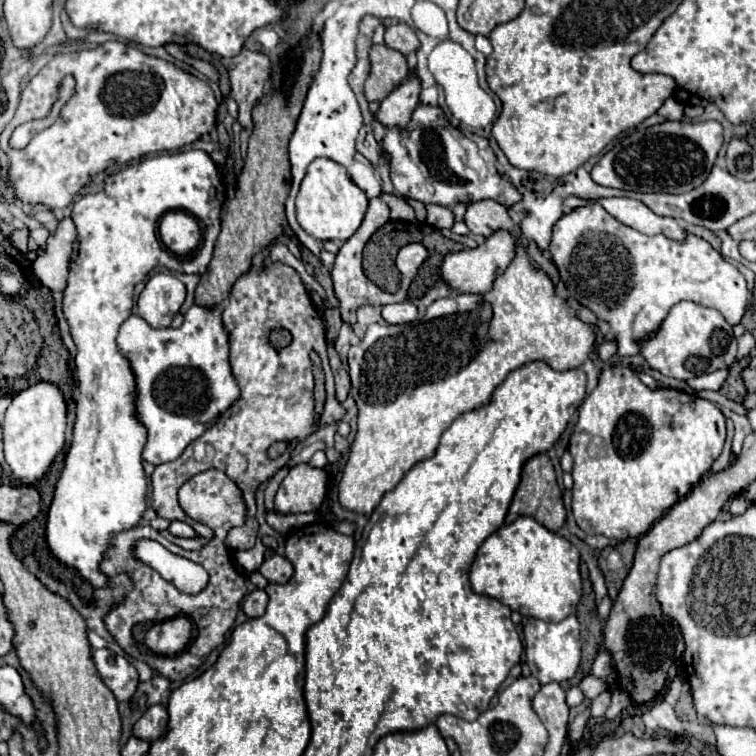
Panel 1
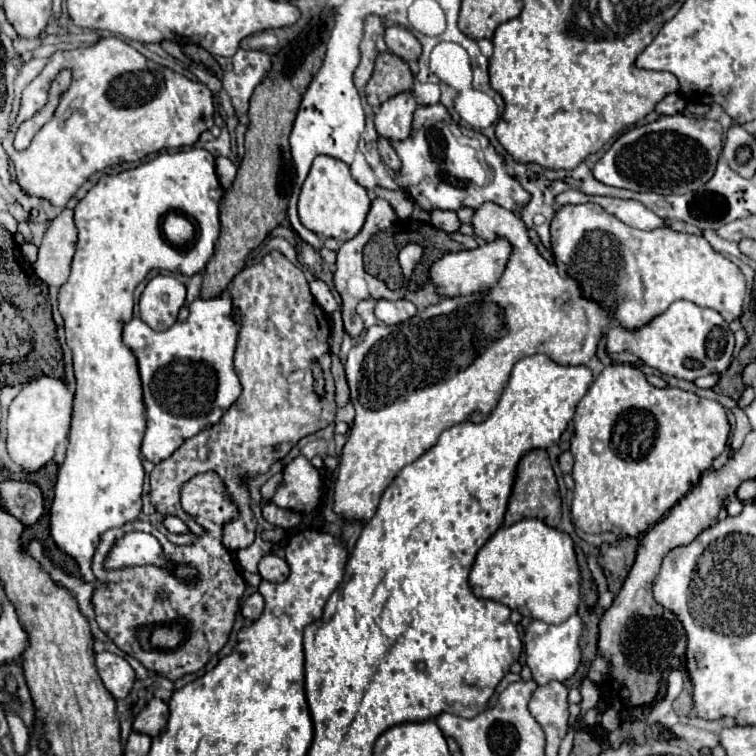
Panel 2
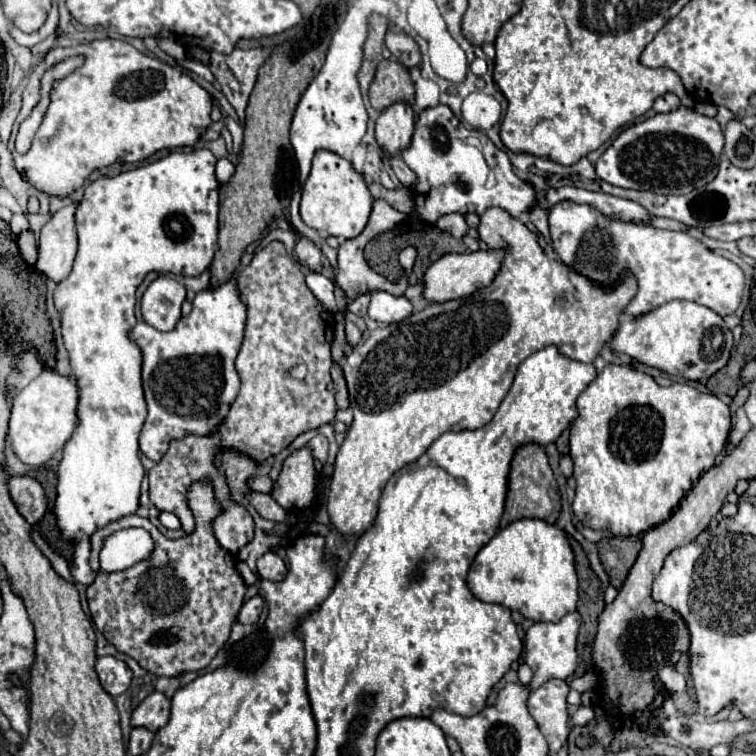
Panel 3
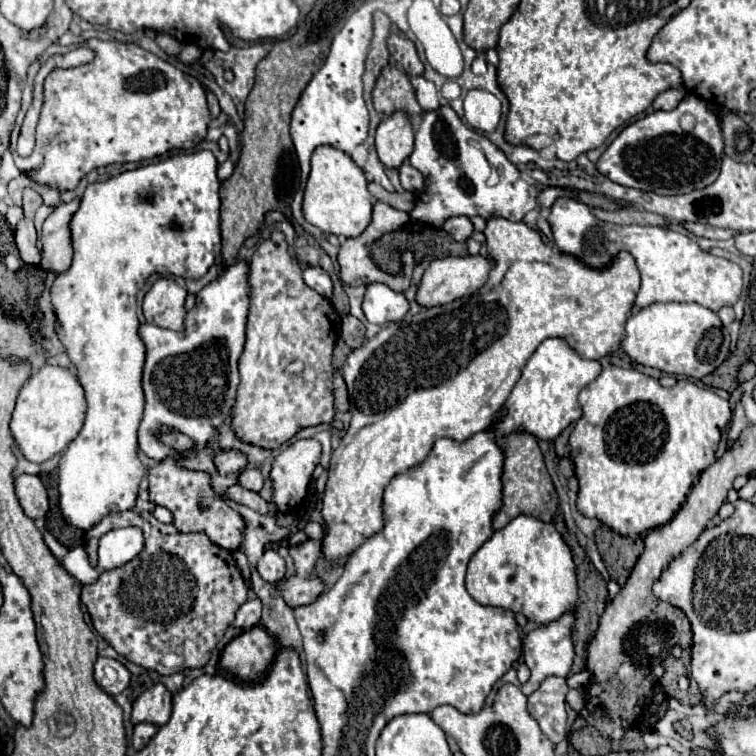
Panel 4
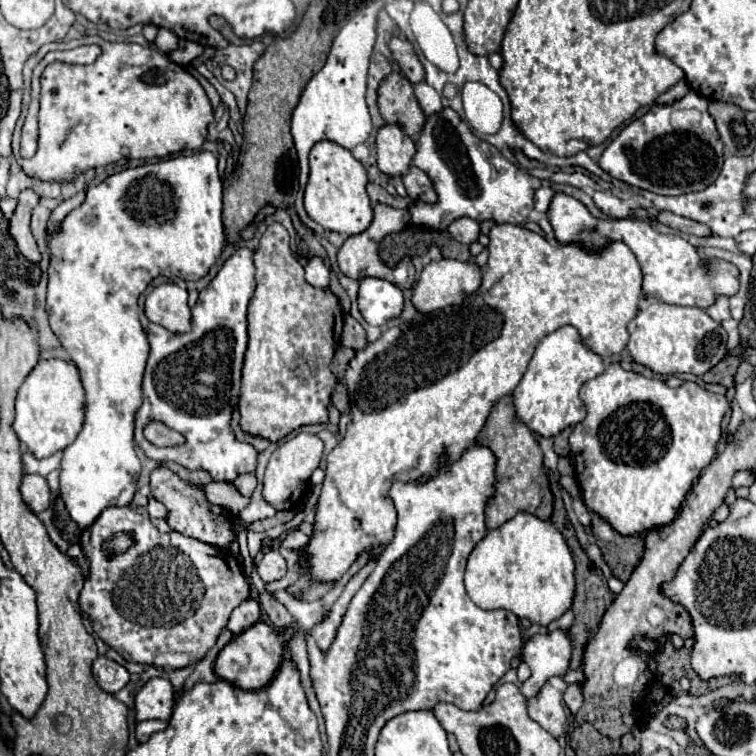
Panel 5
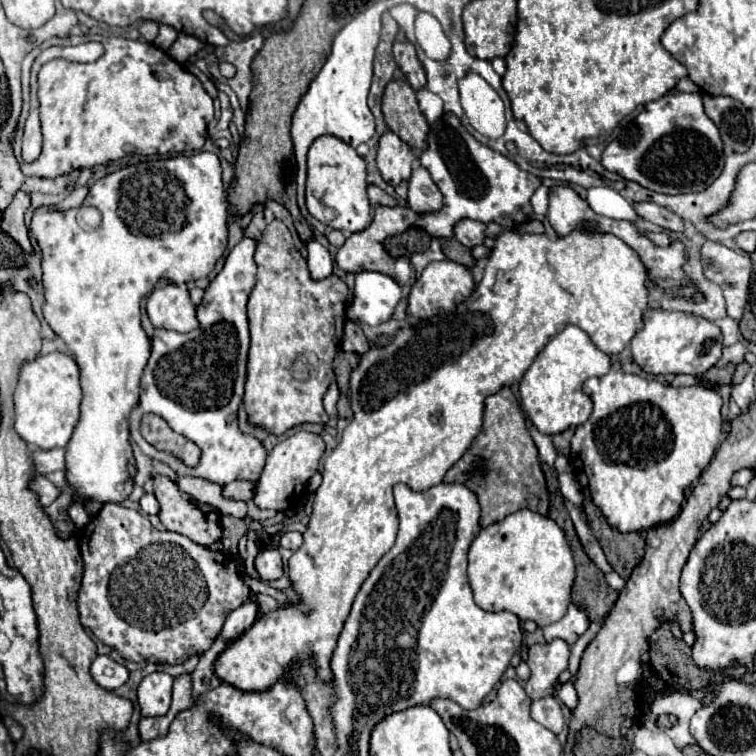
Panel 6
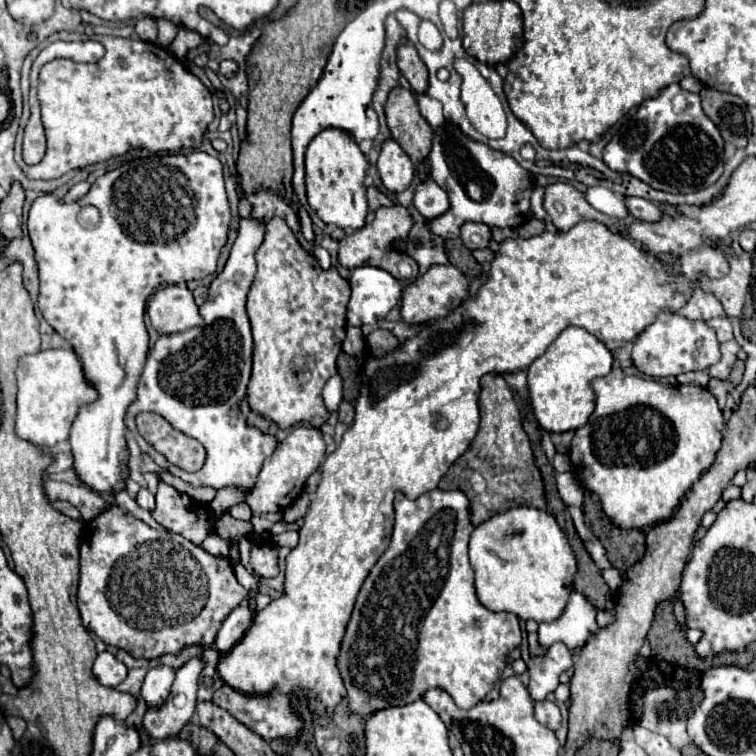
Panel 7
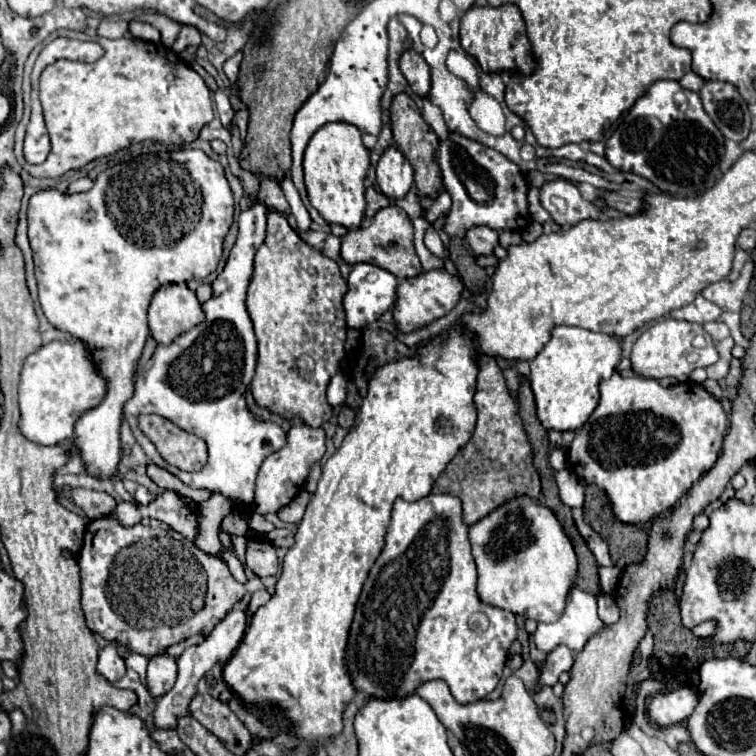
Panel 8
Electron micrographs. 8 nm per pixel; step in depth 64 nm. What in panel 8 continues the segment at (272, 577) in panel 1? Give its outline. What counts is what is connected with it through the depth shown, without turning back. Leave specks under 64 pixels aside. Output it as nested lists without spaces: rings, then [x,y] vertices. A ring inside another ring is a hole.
[[[248,540],[246,544],[246,568],[252,570],[256,576],[266,578],[278,572],[278,558],[274,546],[270,542]]]

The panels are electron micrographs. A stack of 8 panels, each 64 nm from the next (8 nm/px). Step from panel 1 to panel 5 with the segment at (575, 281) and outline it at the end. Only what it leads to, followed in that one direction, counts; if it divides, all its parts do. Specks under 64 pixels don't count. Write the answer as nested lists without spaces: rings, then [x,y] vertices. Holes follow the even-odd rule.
[[[556,192],[550,208],[548,208],[548,220],[554,228],[556,240],[566,244],[566,242],[580,242],[590,250],[600,250],[604,248],[610,240],[620,240],[626,242],[626,246],[636,254],[642,272],[644,272],[644,296],[658,292],[660,298],[666,304],[680,304],[680,306],[698,306],[698,308],[706,308],[714,302],[714,298],[718,294],[722,296],[732,296],[738,292],[738,270],[736,266],[718,260],[712,264],[712,268],[708,268],[702,258],[698,256],[696,248],[692,244],[688,244],[684,238],[680,236],[666,236],[666,234],[658,234],[656,230],[650,228],[648,222],[642,220],[600,220],[594,218],[588,208],[564,194],[564,192]]]

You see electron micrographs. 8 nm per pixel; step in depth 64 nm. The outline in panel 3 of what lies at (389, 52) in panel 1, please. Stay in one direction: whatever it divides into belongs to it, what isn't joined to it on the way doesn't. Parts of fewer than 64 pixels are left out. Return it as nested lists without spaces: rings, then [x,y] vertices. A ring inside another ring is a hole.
[[[390,58],[378,64],[376,78],[370,84],[370,104],[376,110],[386,110],[394,102],[414,106],[414,84],[408,70]]]

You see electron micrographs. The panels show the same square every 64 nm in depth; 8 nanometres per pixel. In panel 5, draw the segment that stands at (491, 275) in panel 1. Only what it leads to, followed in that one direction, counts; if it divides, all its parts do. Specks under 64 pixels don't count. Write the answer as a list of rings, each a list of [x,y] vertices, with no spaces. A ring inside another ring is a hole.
[[[442,258],[438,262],[430,262],[428,266],[424,266],[420,280],[414,286],[412,304],[420,314],[436,312],[446,306],[458,306],[458,304],[462,304],[462,300],[466,296],[470,296],[478,290],[480,280],[482,280],[480,270],[474,262],[460,262],[460,260],[448,260],[448,258]]]

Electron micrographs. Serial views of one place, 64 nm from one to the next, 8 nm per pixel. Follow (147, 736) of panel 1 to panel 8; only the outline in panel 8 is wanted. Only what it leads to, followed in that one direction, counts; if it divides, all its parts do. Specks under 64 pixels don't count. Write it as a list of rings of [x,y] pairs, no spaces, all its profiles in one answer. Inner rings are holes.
[[[162,652],[150,658],[148,662],[148,690],[154,698],[164,696],[176,682],[176,674],[178,674],[178,666],[176,666],[176,658]]]

